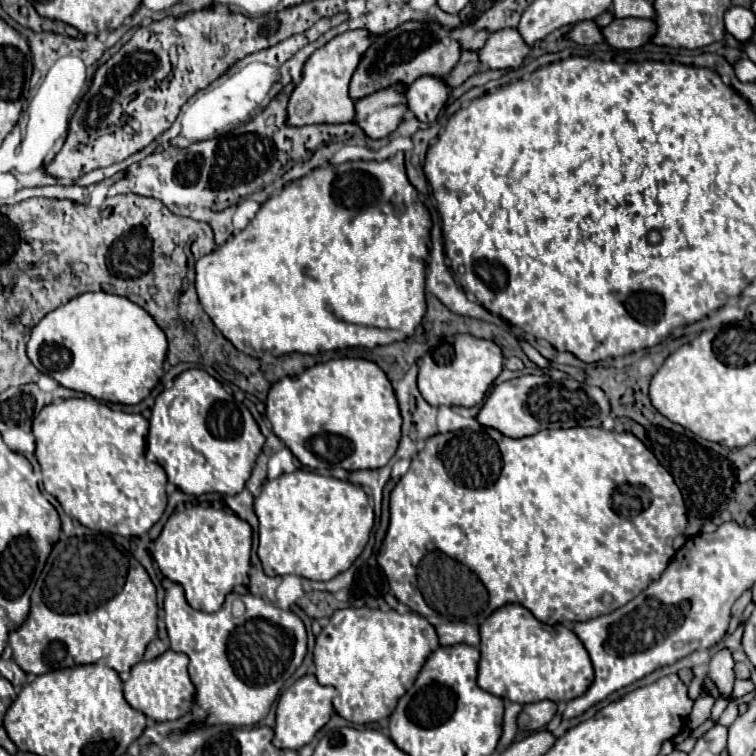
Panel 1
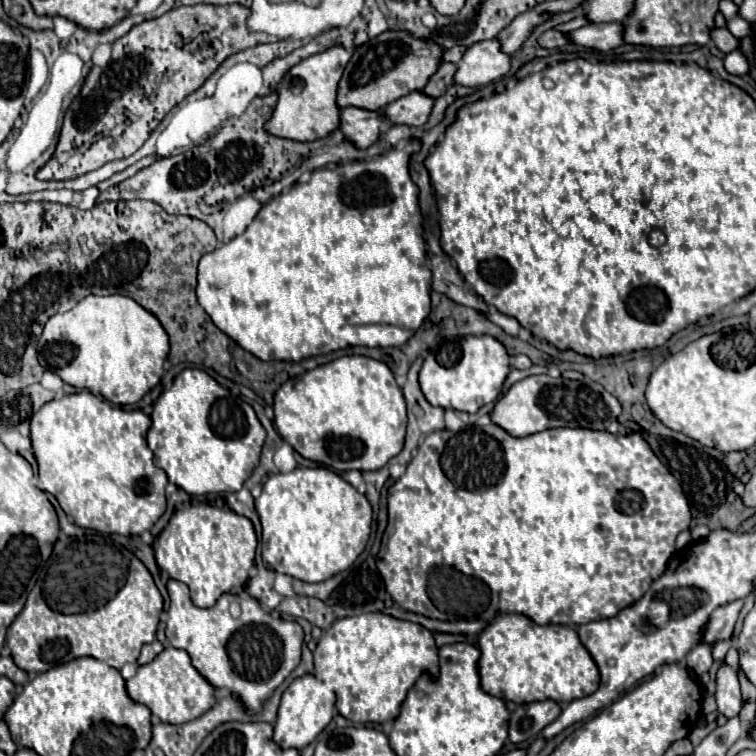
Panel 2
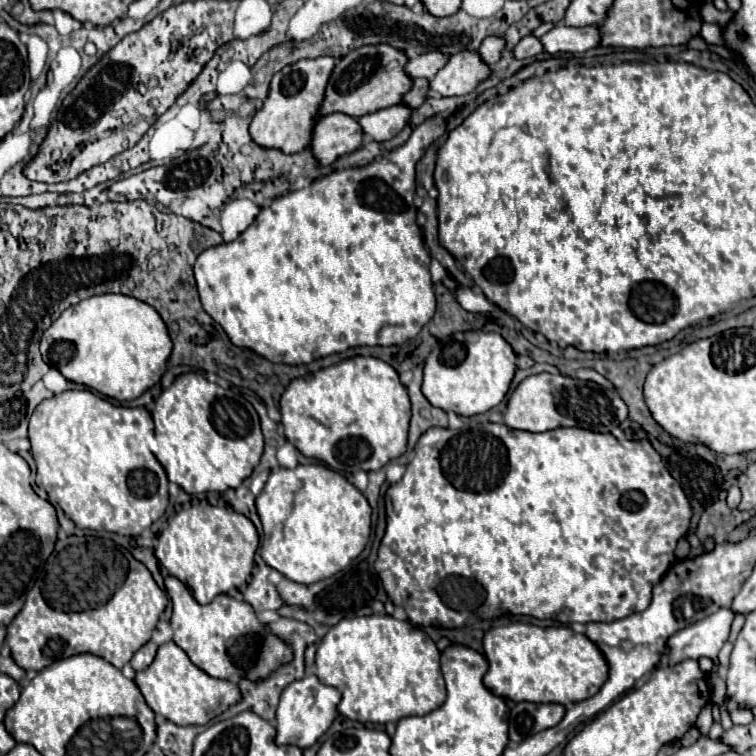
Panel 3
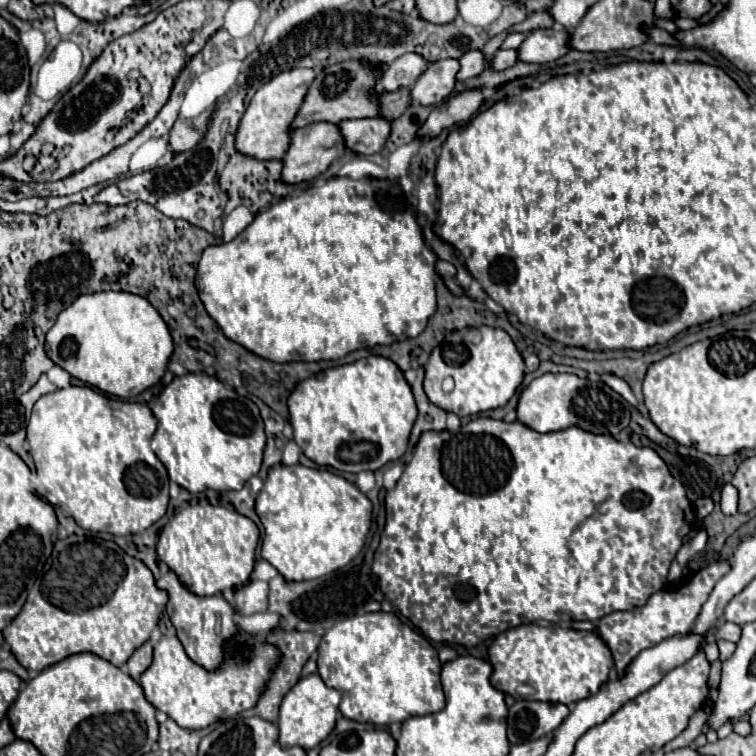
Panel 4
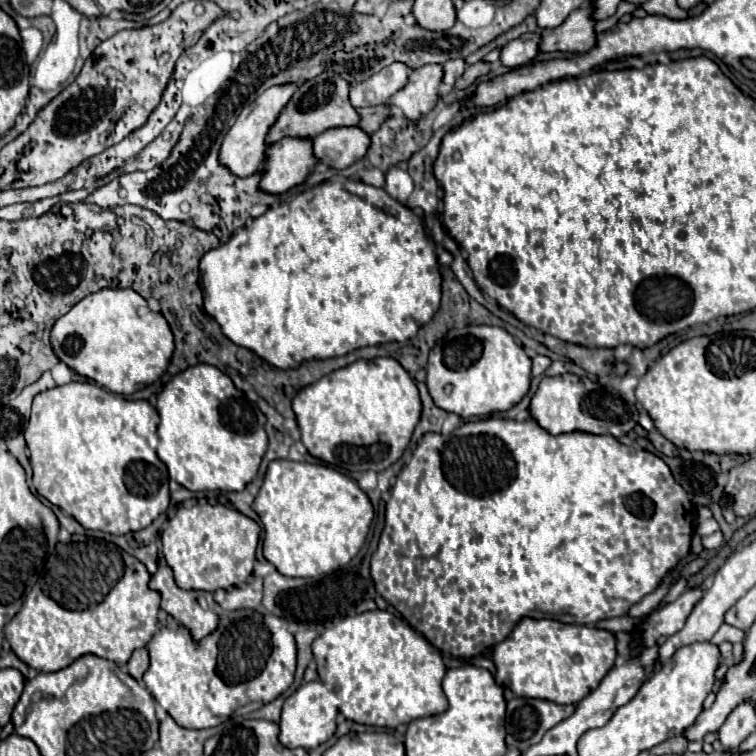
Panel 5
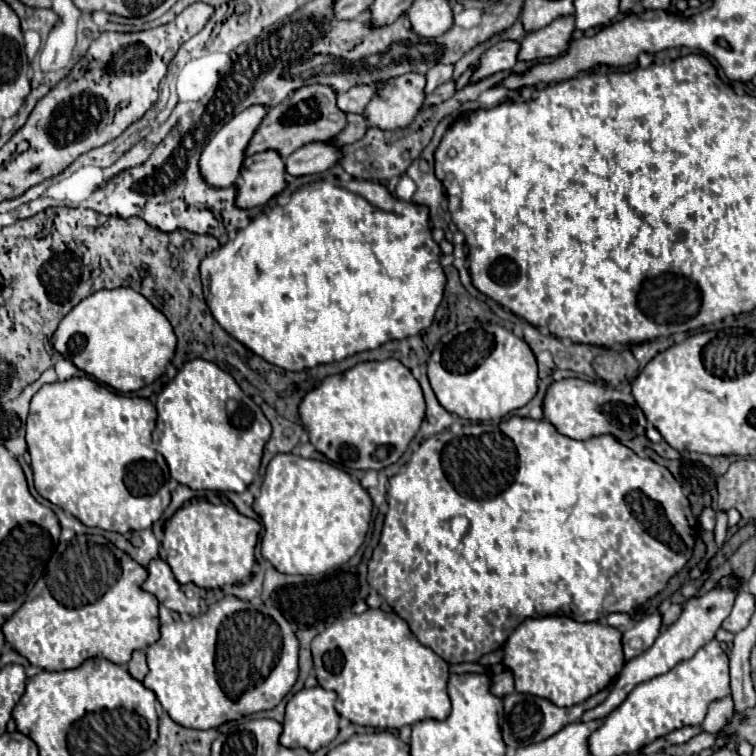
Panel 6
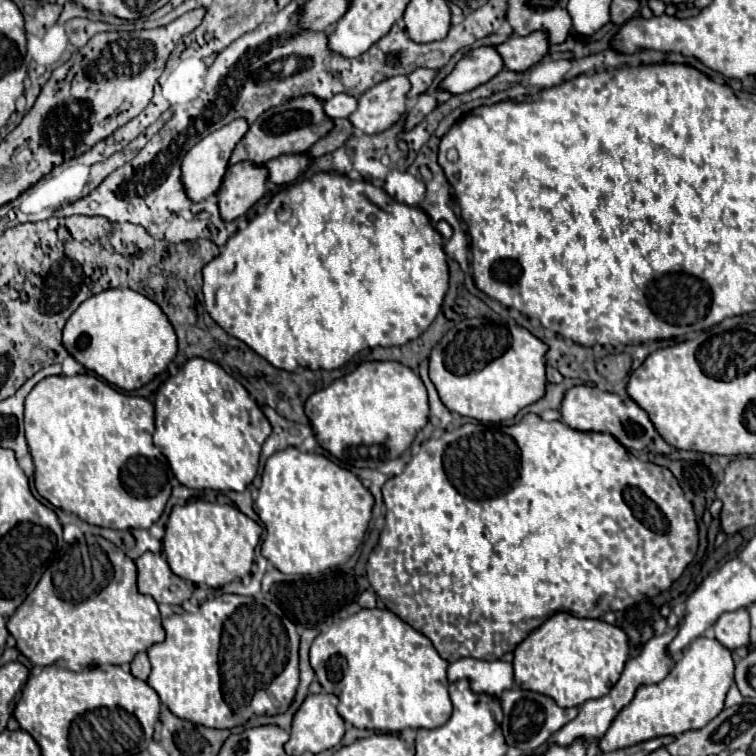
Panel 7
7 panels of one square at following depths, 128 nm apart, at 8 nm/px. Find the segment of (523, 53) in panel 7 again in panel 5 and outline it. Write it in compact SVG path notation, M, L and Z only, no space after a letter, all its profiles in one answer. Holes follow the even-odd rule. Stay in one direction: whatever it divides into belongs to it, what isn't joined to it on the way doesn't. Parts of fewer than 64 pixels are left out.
M582 6L556 28L542 30L540 34L540 52L586 52L596 44L592 8Z

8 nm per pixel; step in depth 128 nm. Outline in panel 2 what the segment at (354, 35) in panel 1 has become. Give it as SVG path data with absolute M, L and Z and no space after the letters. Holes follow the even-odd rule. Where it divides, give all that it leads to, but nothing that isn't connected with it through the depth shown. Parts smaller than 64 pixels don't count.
M332 46L326 52L314 54L292 66L278 84L278 104L270 120L266 120L264 130L272 136L280 136L294 142L314 142L332 134L340 122L340 108L336 106L336 88L348 60L350 52L346 52L342 46Z

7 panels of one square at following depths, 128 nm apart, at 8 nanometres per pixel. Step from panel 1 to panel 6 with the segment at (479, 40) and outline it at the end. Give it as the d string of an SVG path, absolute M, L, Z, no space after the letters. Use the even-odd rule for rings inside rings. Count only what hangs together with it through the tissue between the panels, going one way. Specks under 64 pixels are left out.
M362 84L362 86L350 88L348 92L342 92L342 96L336 96L336 106L338 106L344 114L348 114L348 112L362 114L372 96L374 96L374 88Z

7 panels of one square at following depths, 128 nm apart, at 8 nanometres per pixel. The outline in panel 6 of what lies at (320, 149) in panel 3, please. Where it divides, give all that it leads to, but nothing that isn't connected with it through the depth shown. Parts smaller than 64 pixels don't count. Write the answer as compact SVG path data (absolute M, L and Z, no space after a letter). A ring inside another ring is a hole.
M260 152L244 158L240 168L240 178L236 182L236 206L246 210L266 204L272 196L286 186L284 158L276 152Z

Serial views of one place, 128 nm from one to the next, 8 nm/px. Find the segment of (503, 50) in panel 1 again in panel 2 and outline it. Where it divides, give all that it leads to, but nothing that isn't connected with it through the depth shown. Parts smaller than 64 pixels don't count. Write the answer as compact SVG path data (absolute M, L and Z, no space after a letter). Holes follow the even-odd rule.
M484 40L470 46L456 64L454 84L484 86L510 70L510 56L500 52L498 40Z

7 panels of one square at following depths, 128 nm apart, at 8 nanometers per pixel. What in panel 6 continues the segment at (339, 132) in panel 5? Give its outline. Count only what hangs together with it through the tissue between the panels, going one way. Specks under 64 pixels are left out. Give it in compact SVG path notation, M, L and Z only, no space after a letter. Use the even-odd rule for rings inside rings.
M312 142L292 152L292 156L284 160L284 164L290 176L308 176L332 168L338 162L338 158L340 152L328 142Z

